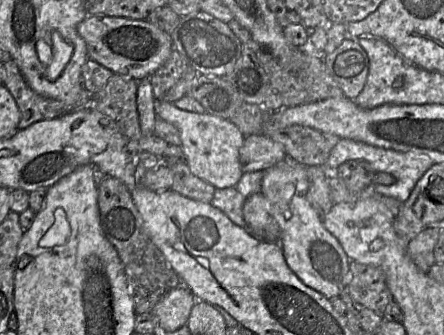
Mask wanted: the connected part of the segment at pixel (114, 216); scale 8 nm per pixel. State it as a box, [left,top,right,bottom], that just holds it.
[98,177,182,314]

